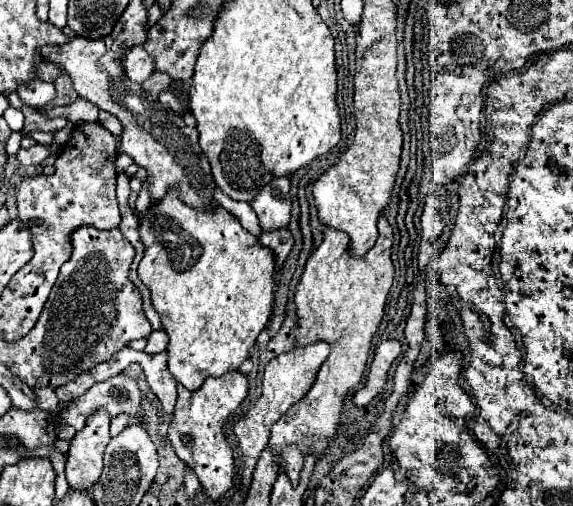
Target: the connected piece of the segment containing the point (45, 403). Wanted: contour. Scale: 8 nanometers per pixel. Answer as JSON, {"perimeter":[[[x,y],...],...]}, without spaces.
{"perimeter":[[[46,386],[45,388],[33,388],[37,401],[39,402],[39,408],[43,411],[53,412],[56,410],[59,399],[55,394],[55,390]]]}

